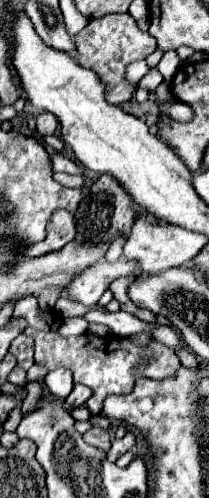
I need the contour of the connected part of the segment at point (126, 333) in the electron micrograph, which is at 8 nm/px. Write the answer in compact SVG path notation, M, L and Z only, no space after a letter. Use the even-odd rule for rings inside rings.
M89 311L89 313L85 315L85 319L87 319L87 321L95 321L95 323L103 323L103 325L107 325L115 335L121 335L121 337L131 337L131 335L137 335L137 333L153 335L153 331L155 331L155 325L153 325L153 323L141 321L141 319L137 319L135 315L125 313L125 311L117 311L117 313Z

